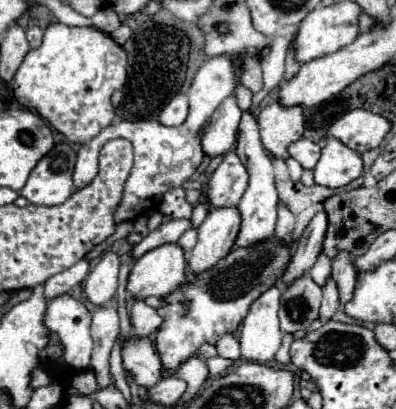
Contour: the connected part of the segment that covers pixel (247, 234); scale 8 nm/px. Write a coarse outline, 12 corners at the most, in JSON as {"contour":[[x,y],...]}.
{"contour":[[235,91],[243,111],[237,155],[249,171],[235,247],[273,237],[273,165],[249,113],[251,91]]}

